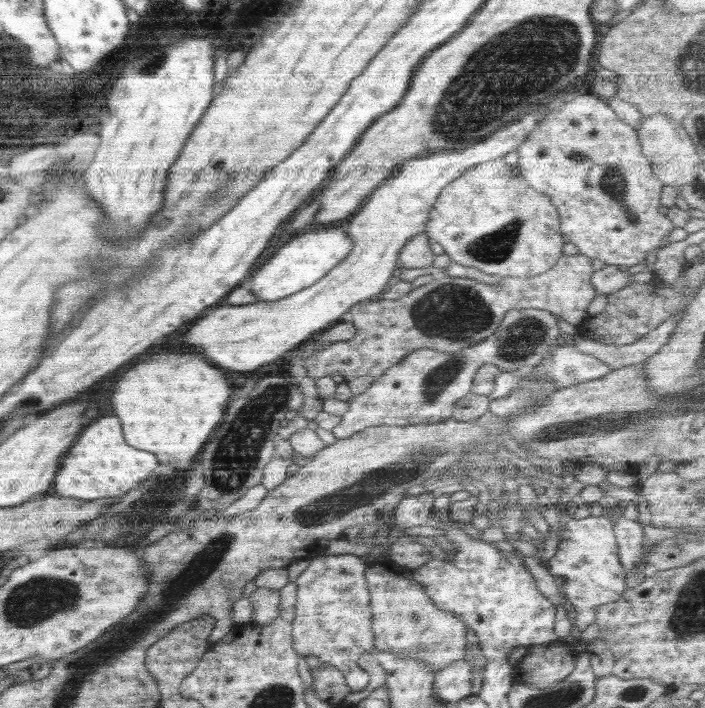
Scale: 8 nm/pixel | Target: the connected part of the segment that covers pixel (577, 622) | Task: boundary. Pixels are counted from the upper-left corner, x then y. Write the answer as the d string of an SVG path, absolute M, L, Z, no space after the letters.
M608 513L602 514L600 516L588 516L582 519L574 519L574 518L567 518L563 521L561 529L559 531L559 539L554 542L555 545L555 552L552 558L548 560L546 563L546 567L549 570L549 573L553 576L560 576L560 578L564 578L565 583L562 586L562 590L564 594L566 594L566 597L568 598L567 605L569 608L576 609L576 613L574 613L572 616L574 626L578 628L579 630L579 639L582 642L590 642L593 638L598 637L598 626L594 624L594 621L596 621L596 609L602 605L609 604L610 602L619 600L621 598L621 594L624 593L627 588L627 582L626 582L626 575L627 572L624 570L624 567L621 565L621 562L619 561L619 546L617 545L617 540L615 537L615 532L613 531L613 522L611 521Z

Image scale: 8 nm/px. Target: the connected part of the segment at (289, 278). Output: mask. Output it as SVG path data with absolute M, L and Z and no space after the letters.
M330 228L322 232L310 232L304 236L298 236L290 240L286 246L282 246L254 276L247 280L252 284L252 291L260 302L275 301L286 298L303 288L312 286L335 266L340 265L352 251L352 237L346 228Z

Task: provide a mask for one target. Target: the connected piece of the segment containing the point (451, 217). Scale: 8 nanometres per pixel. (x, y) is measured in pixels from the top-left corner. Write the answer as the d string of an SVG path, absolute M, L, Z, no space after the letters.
M492 160L480 166L474 166L470 170L464 172L462 178L456 178L452 184L448 184L435 200L434 206L430 209L428 222L425 224L426 235L430 240L438 242L444 249L444 253L450 257L451 264L457 263L462 266L468 266L485 272L486 274L498 275L499 277L514 276L514 277L534 277L548 272L550 268L556 264L556 261L563 256L562 248L566 242L563 234L560 232L560 215L557 208L551 203L549 198L542 194L536 194L528 182L518 174L516 168L510 168L509 164L504 164L502 160Z

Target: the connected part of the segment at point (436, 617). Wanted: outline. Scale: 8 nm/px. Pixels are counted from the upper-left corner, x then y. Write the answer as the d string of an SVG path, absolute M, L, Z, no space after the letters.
M391 558L383 561L371 562L365 571L365 579L367 580L368 591L370 592L370 608L372 609L372 631L374 632L374 648L380 652L392 652L398 658L408 658L408 660L416 659L416 654L423 657L424 662L430 672L438 674L442 672L442 668L464 660L469 657L470 650L466 646L466 632L468 632L466 624L462 620L458 620L452 612L440 610L432 604L432 600L426 596L422 585L414 580L412 570L401 567Z

